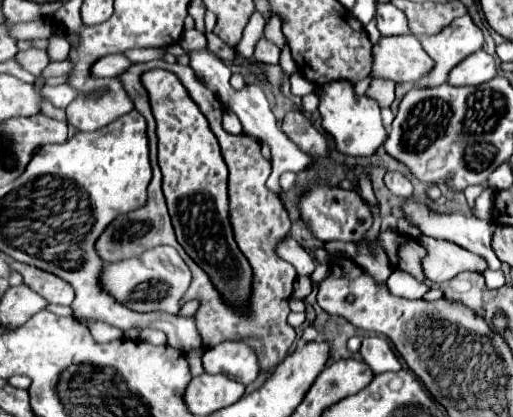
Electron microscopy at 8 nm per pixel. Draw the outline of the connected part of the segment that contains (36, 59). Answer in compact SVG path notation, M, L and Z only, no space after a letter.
M31 47L27 51L19 51L17 53L17 61L33 75L41 75L43 69L49 65L49 55L47 55L47 49L37 49L37 47Z

